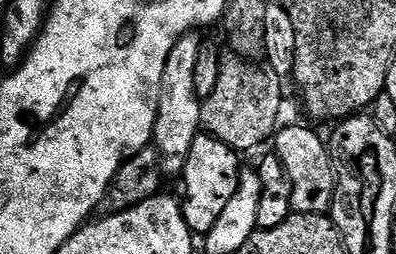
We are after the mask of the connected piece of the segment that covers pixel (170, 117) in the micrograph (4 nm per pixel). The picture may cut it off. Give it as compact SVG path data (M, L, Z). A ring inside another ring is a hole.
M192 32L179 38L173 52L169 52L169 60L165 60L165 76L161 80L163 92L159 95L153 145L166 159L168 175L178 175L182 171L184 159L193 148L193 140L201 133L199 121L203 104L193 88L193 72L197 69L197 52L201 45L201 38L197 34Z

